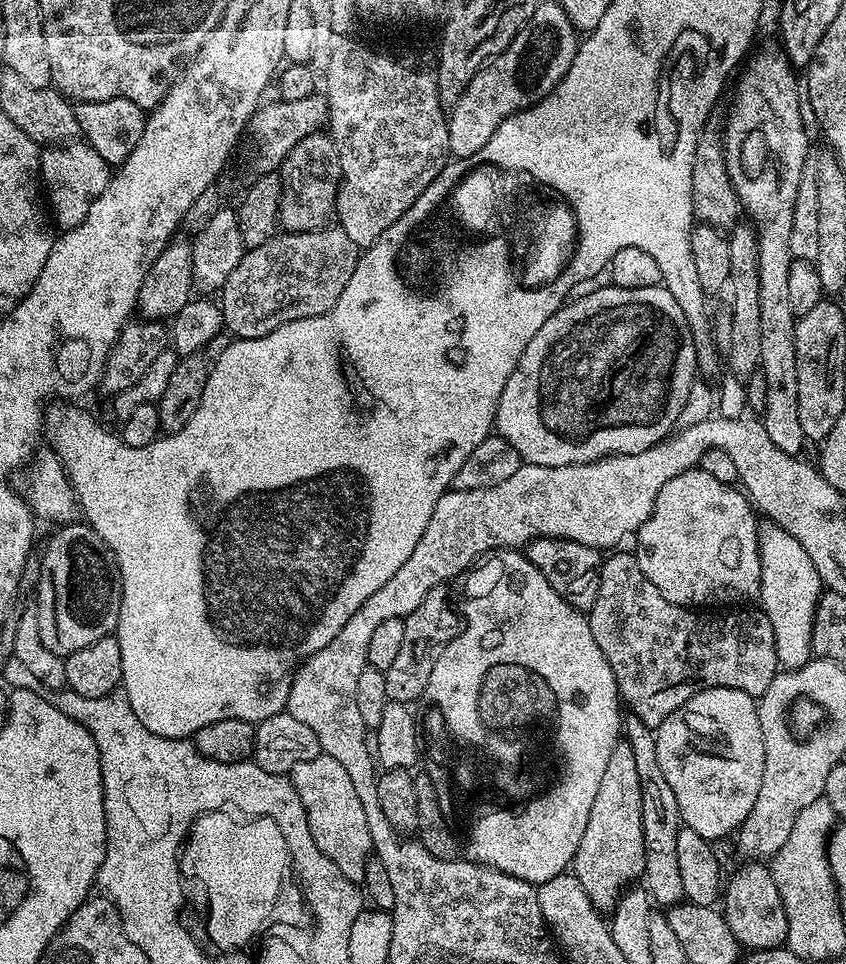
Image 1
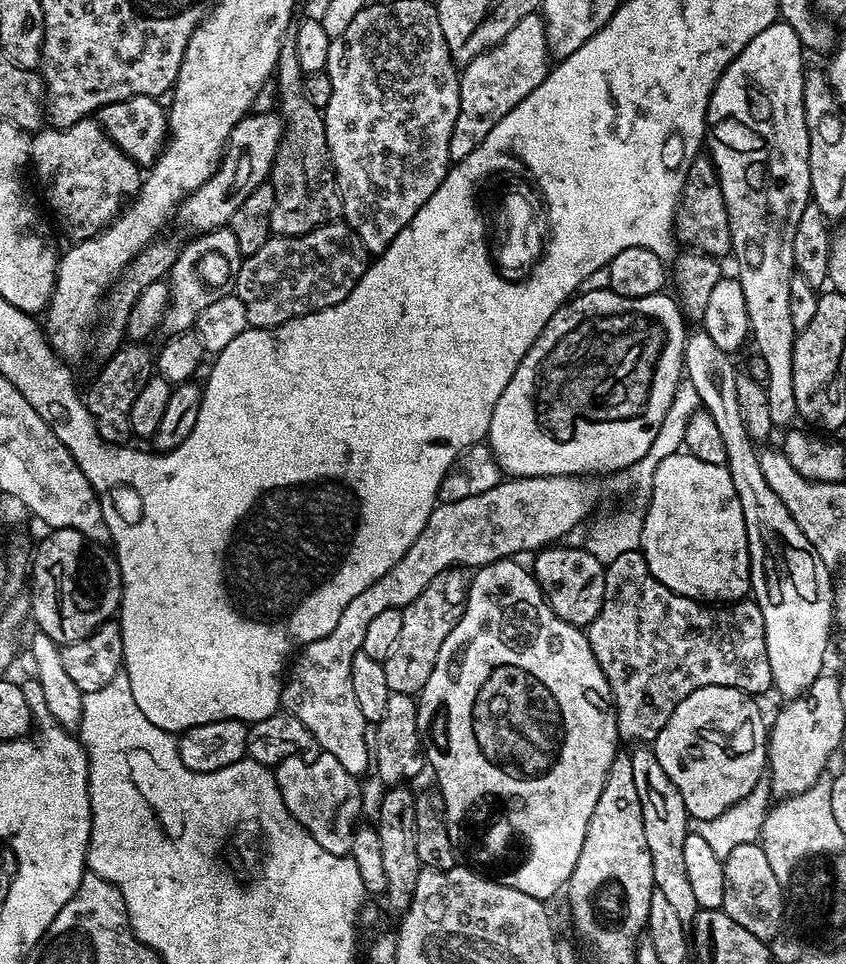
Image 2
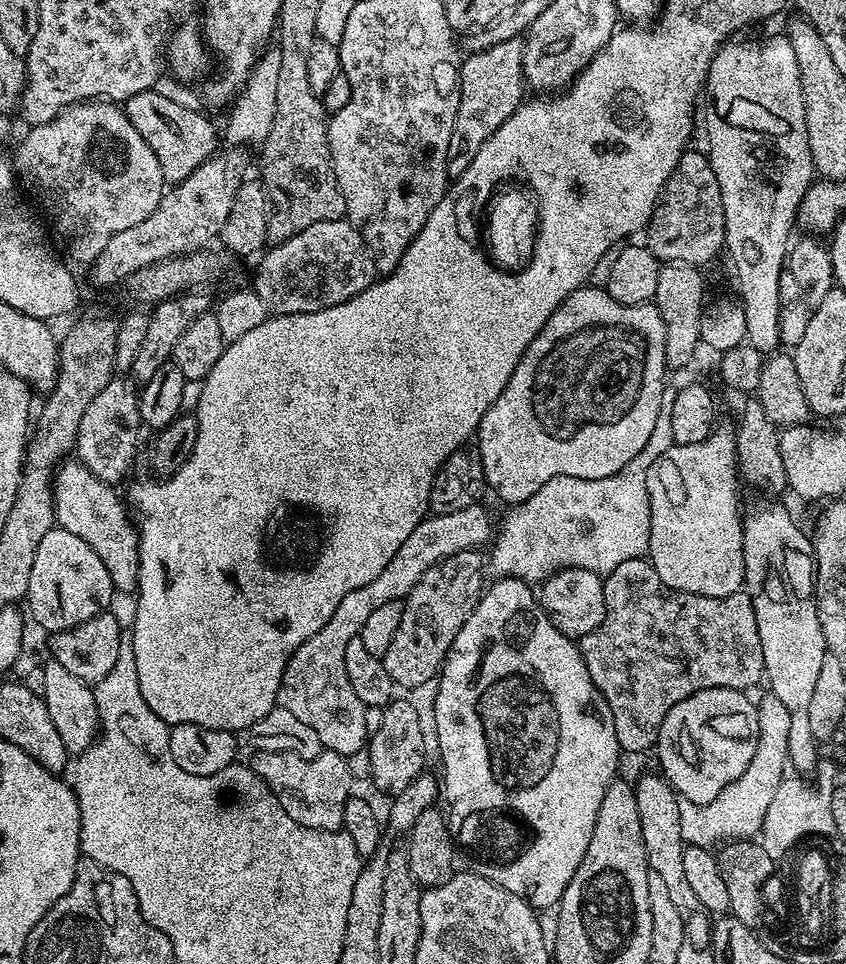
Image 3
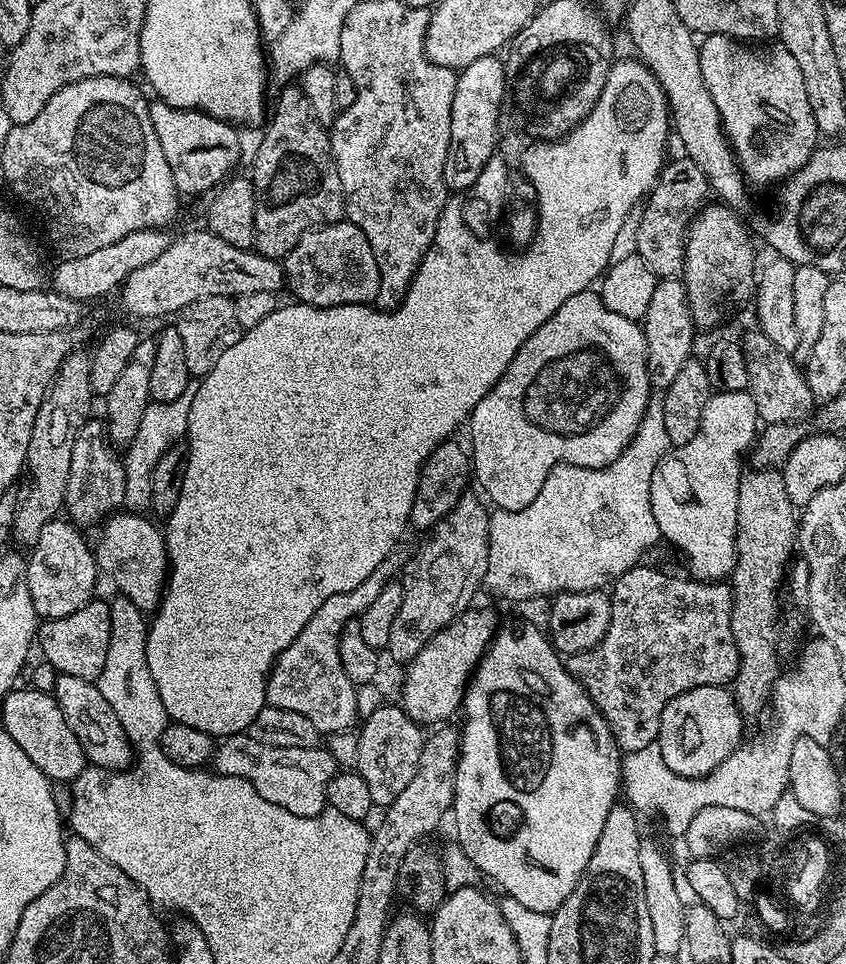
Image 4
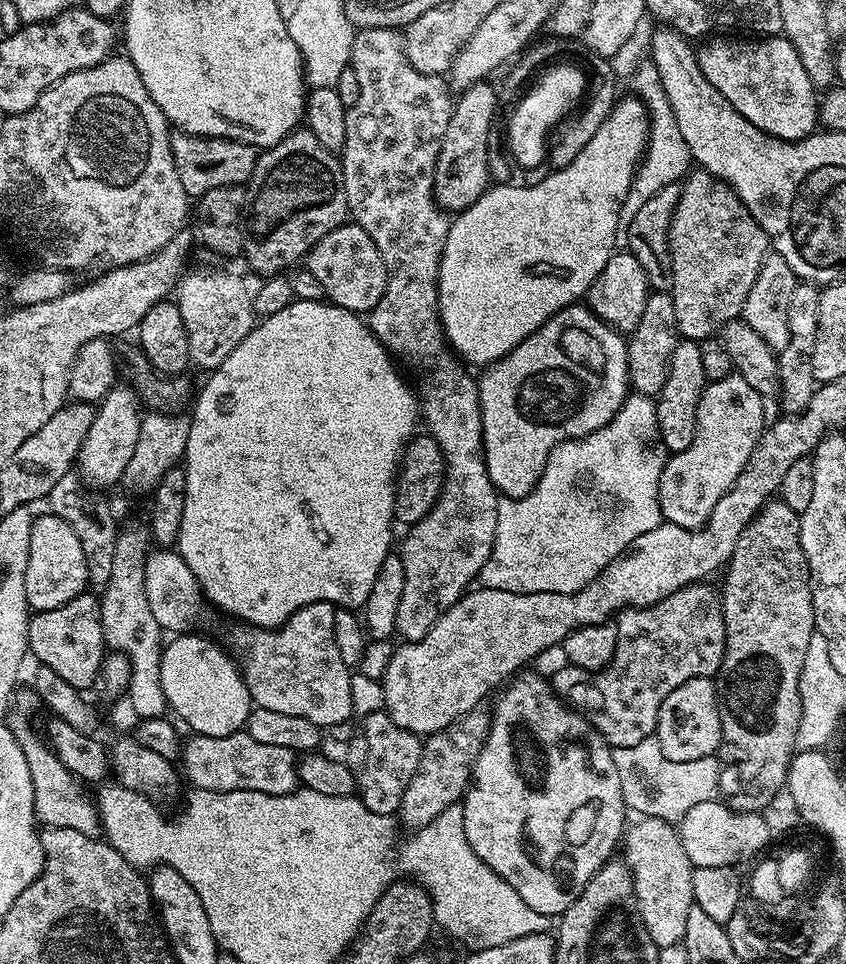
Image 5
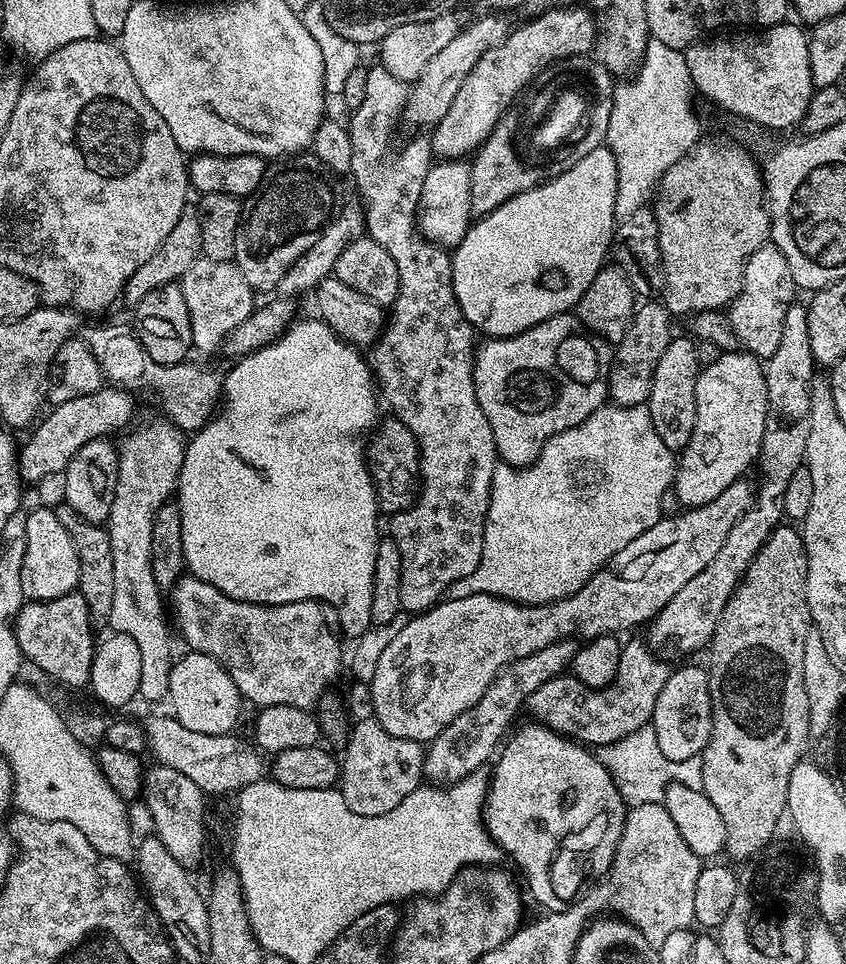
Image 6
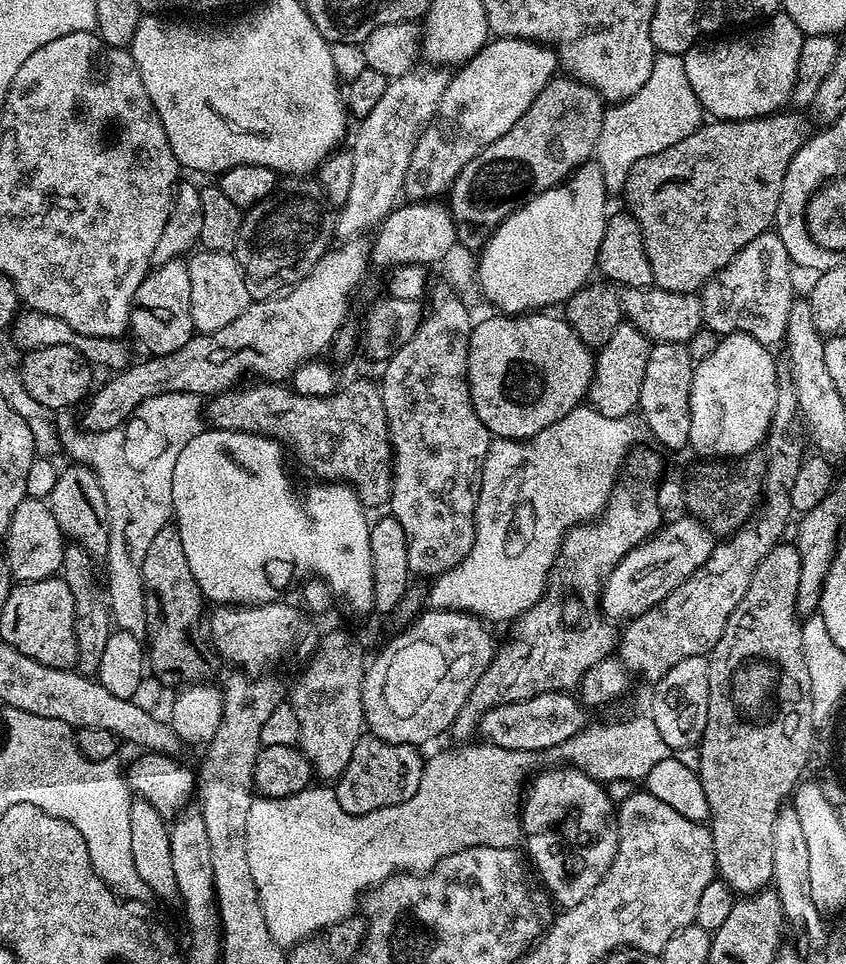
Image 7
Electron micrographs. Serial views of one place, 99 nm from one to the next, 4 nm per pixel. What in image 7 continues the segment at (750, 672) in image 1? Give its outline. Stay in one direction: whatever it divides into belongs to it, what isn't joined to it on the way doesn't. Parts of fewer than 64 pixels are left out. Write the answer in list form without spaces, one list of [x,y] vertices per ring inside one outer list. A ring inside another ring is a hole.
[[[547,692],[538,694],[529,700],[515,700],[509,704],[494,706],[490,711],[485,712],[484,717],[480,720],[478,736],[483,743],[492,744],[495,748],[543,754],[544,751],[547,753],[549,750],[557,748],[559,744],[588,727],[590,717],[587,714],[589,715],[585,705],[572,692]]]

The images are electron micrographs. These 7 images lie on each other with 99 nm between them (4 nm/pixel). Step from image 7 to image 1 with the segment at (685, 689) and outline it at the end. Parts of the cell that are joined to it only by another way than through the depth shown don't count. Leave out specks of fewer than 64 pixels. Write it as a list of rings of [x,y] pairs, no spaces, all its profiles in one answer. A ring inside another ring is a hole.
[[[700,688],[655,729],[658,766],[662,766],[666,783],[670,790],[674,790],[674,798],[678,798],[683,827],[694,830],[694,834],[702,834],[707,840],[719,842],[723,836],[731,837],[758,799],[758,789],[762,787],[764,747],[757,707],[757,701],[742,690]]]

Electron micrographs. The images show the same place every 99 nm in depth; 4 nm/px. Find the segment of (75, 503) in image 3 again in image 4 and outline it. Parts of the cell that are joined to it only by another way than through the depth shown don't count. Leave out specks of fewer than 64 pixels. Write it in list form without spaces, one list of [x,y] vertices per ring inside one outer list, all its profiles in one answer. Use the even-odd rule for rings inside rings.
[[[125,510],[111,513],[100,523],[96,532],[96,538],[92,540],[93,556],[96,560],[97,569],[112,580],[113,584],[121,591],[119,592],[132,605],[138,606],[140,612],[153,613],[159,607],[163,590],[166,586],[168,573],[168,547],[164,540],[163,531],[150,524],[141,514],[131,514]]]

